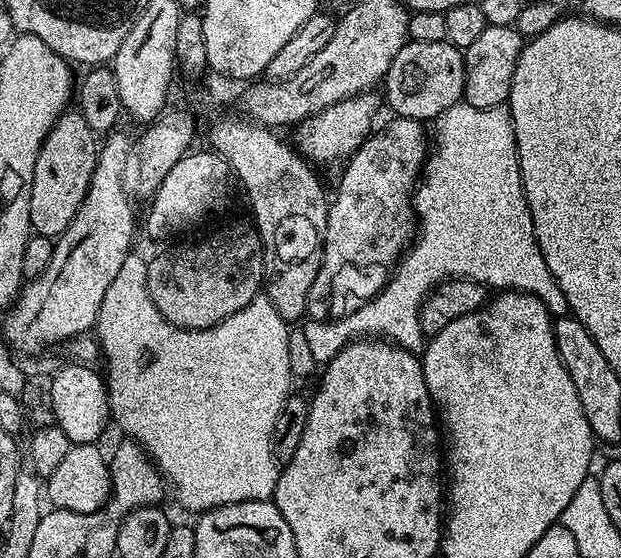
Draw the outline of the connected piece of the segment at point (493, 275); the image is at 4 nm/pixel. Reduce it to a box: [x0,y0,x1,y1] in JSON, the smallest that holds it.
[305,100,569,363]

